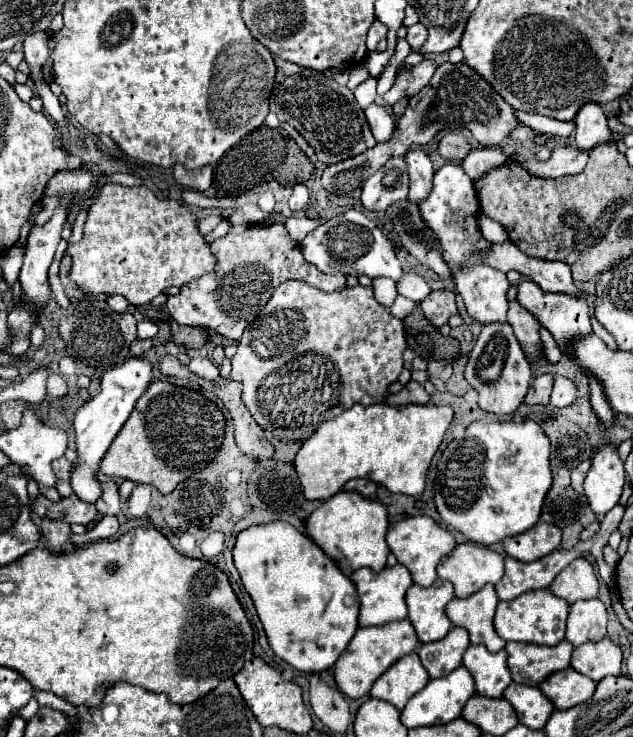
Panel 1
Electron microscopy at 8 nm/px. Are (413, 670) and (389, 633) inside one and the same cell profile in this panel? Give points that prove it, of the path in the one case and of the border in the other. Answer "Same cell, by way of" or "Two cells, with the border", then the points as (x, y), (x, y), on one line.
Two cells, with the border (369, 694), (372, 684), (380, 676), (383, 676), (384, 672), (387, 672), (388, 668), (392, 667), (392, 664), (401, 660), (402, 656), (417, 651)

